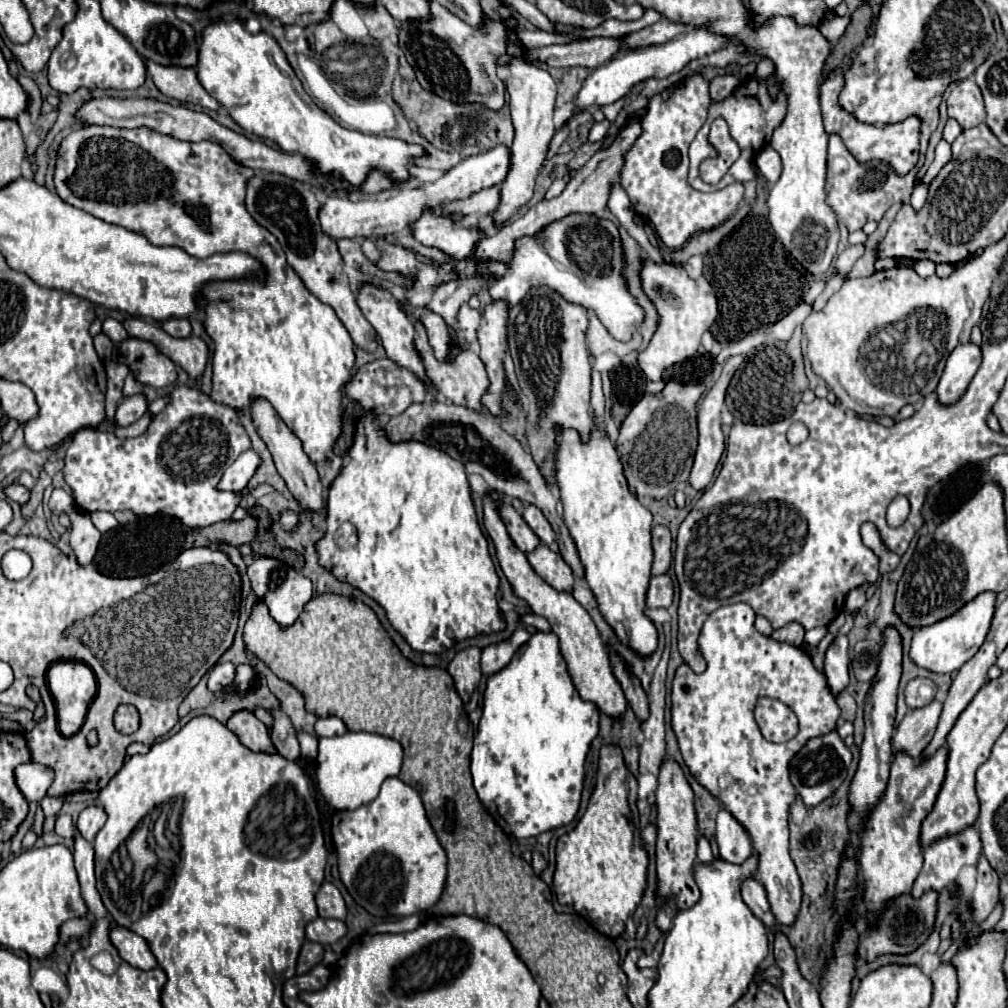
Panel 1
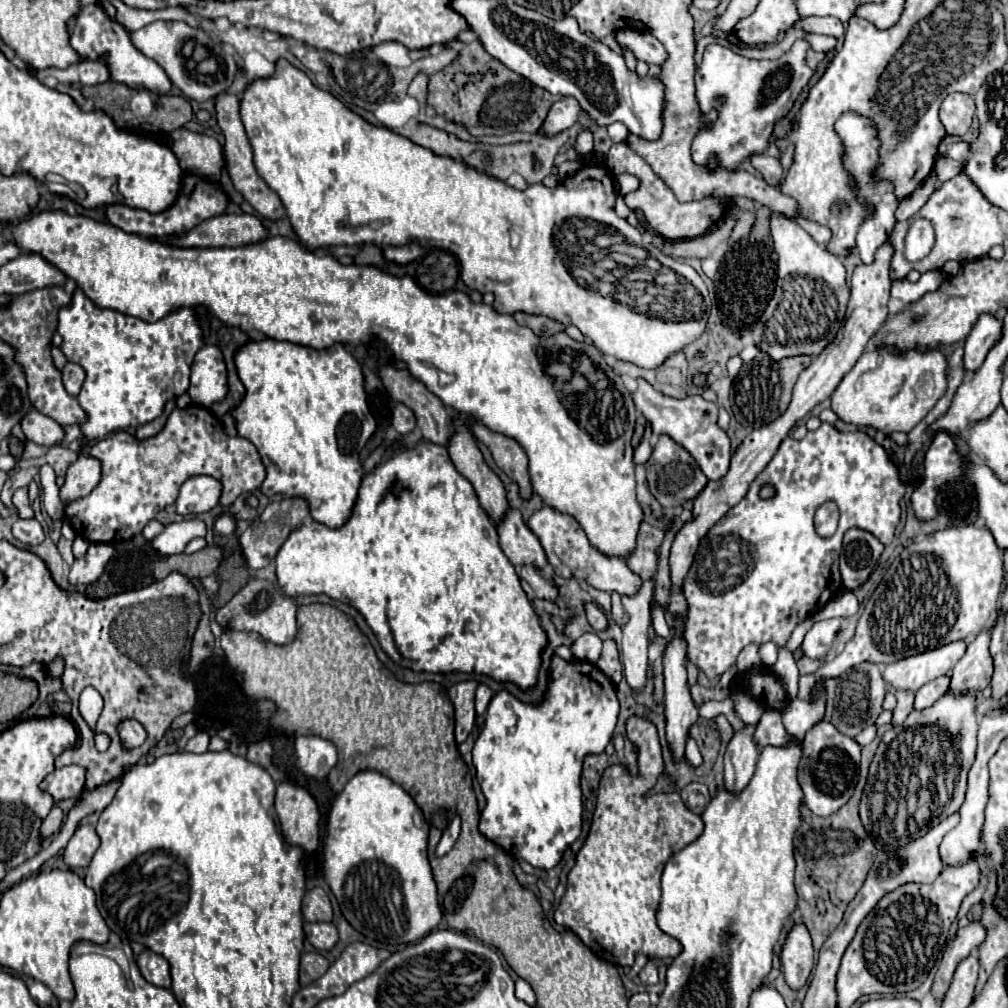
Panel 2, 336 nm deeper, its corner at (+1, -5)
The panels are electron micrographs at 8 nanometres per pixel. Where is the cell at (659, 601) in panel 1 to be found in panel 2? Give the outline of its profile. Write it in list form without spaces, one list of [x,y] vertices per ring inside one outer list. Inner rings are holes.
[[[548,506],[534,512],[528,520],[530,530],[540,538],[542,548],[548,556],[548,562],[552,564],[554,572],[562,578],[584,578],[590,586],[604,590],[604,592],[616,592],[620,596],[636,596],[642,586],[642,578],[634,574],[622,558],[608,558],[596,548],[590,546],[584,530],[578,526],[578,522],[562,512],[556,512]]]

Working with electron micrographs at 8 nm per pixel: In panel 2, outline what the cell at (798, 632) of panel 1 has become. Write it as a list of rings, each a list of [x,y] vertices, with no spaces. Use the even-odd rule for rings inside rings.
[[[780,648],[778,660],[774,664],[774,672],[780,674],[780,678],[784,678],[782,686],[788,692],[788,696],[794,698],[796,690],[798,690],[798,676],[800,676],[800,672],[798,672],[796,660],[794,660],[794,656],[792,656],[792,652],[788,648]]]

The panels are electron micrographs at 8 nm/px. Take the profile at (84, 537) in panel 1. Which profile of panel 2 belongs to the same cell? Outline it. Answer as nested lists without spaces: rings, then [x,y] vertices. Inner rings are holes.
[[[92,542],[88,546],[88,552],[82,558],[76,558],[70,568],[70,582],[76,586],[86,586],[96,582],[96,578],[102,574],[106,562],[114,554],[112,544],[106,542]]]

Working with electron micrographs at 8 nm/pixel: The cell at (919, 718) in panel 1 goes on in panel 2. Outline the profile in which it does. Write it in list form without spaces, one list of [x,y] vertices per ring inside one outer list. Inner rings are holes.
[[[984,630],[974,642],[968,644],[966,654],[956,662],[950,680],[950,692],[976,694],[982,692],[992,680],[992,658],[988,652],[990,632]]]

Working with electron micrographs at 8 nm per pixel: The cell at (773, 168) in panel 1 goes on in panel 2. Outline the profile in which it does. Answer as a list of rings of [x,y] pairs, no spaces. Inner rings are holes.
[[[758,154],[758,156],[752,156],[750,162],[770,186],[776,186],[782,180],[784,172],[782,172],[782,166],[780,166],[778,158],[772,158],[772,156],[766,156],[766,154]]]

